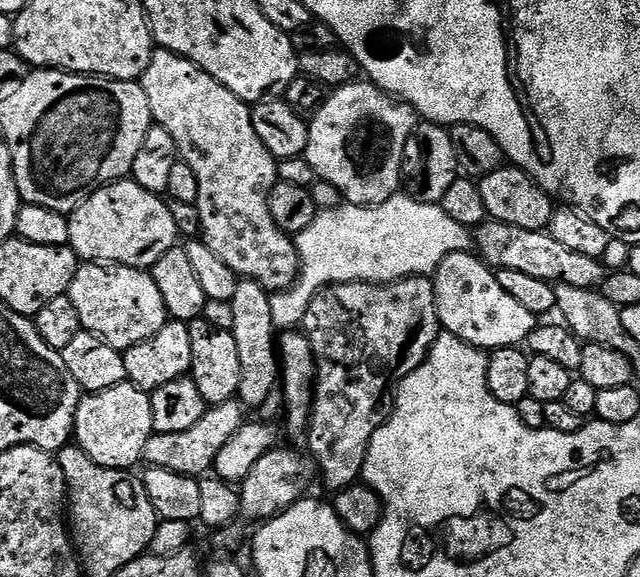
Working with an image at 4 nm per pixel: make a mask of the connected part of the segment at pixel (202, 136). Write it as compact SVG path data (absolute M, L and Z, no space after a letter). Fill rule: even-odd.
M167 48L155 50L140 83L144 94L148 94L153 123L172 134L179 157L192 166L192 174L196 174L196 182L200 182L196 211L202 223L200 238L208 250L216 253L241 279L256 282L266 292L273 294L293 288L298 273L302 271L302 263L298 257L297 243L284 230L280 230L276 222L272 222L269 202L274 185L280 180L278 164L264 142L260 142L256 126L252 126L251 105L232 94L232 90L212 78L212 74Z

